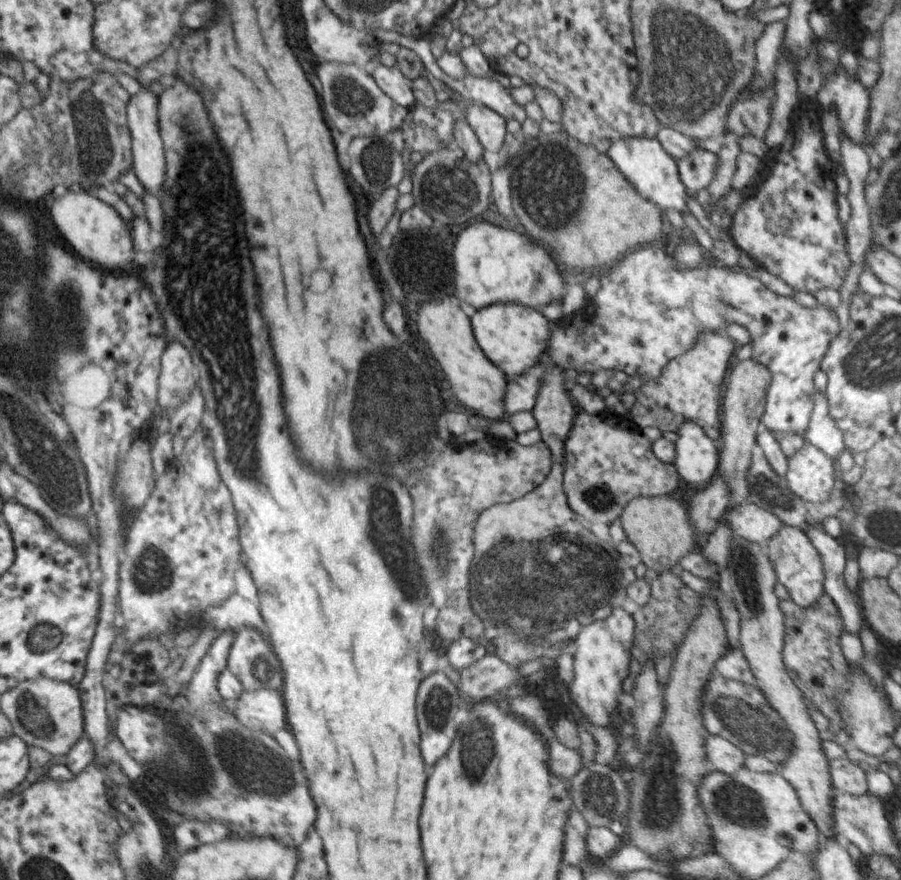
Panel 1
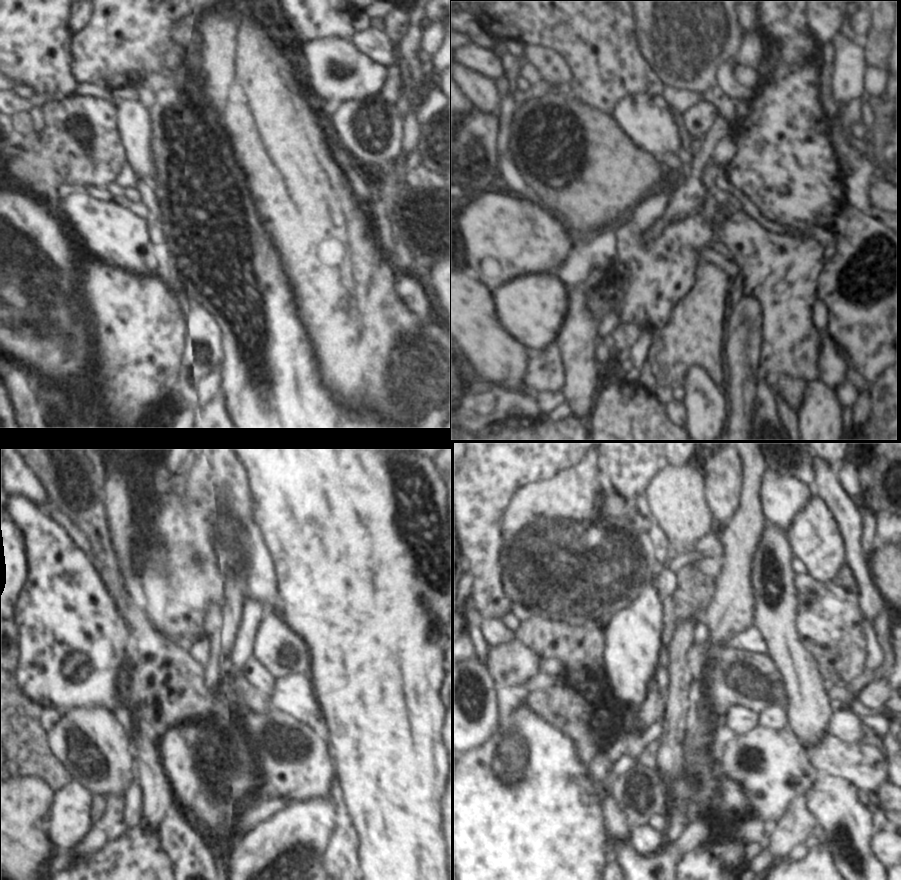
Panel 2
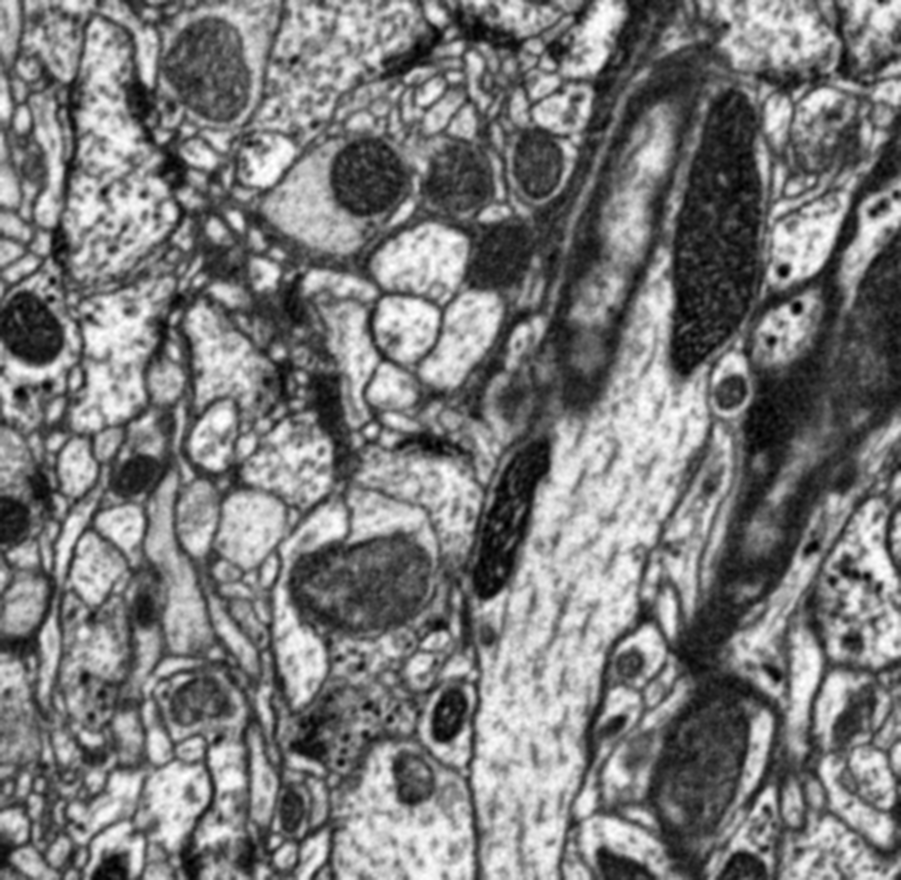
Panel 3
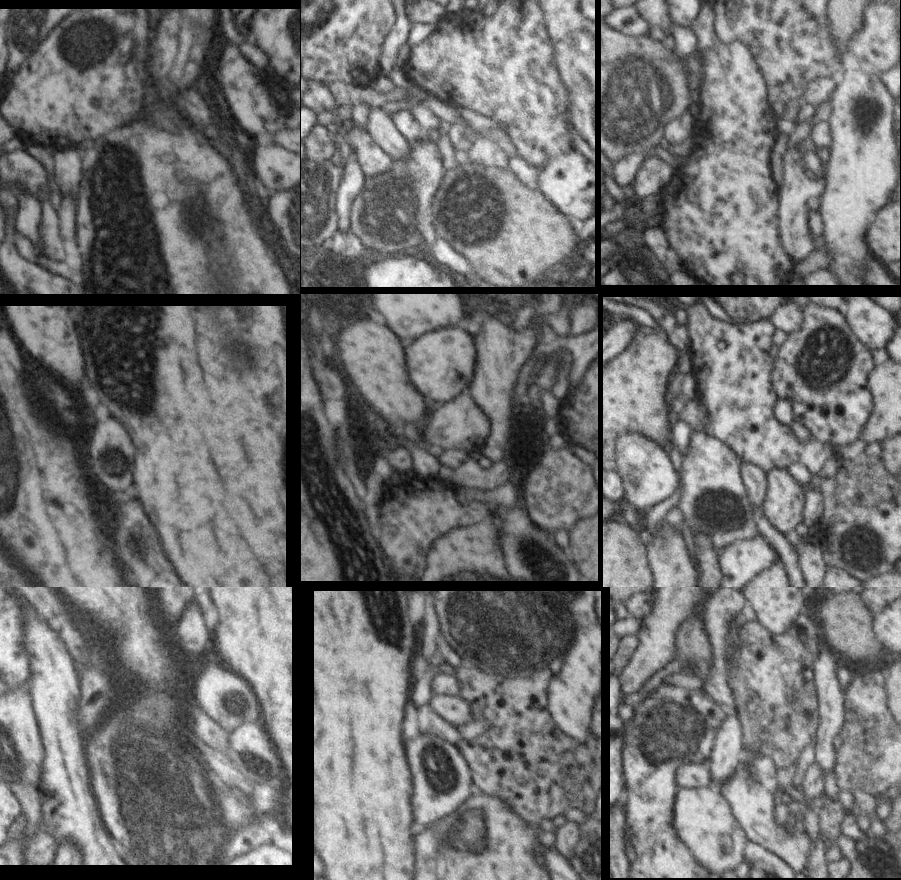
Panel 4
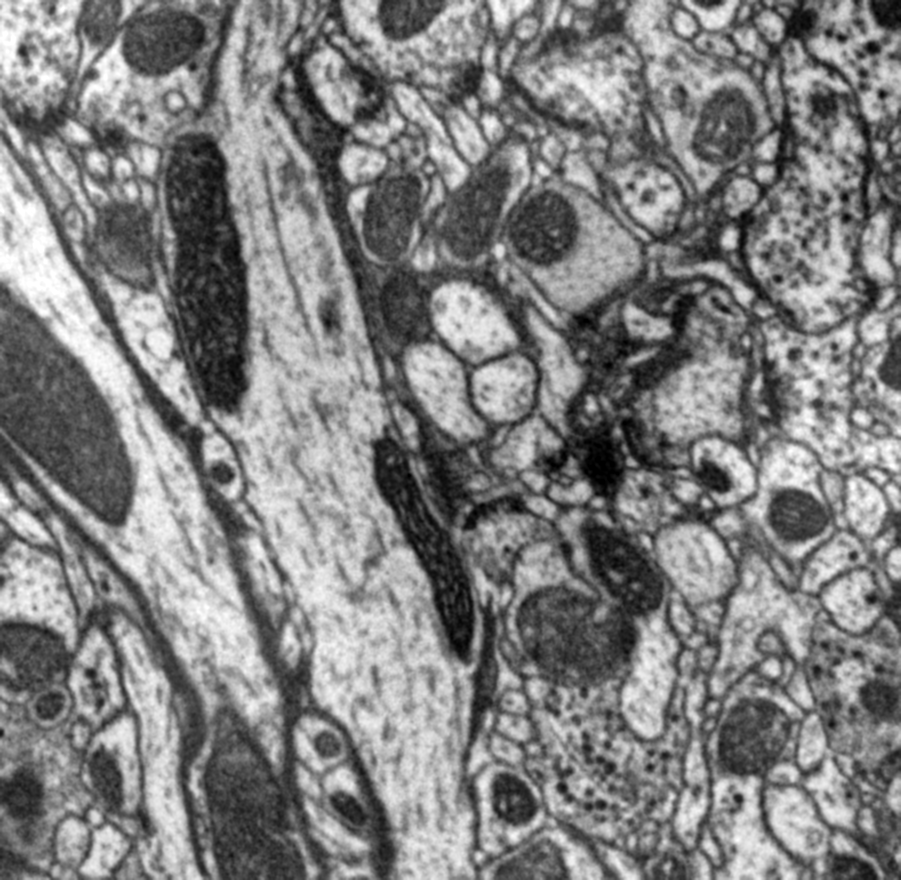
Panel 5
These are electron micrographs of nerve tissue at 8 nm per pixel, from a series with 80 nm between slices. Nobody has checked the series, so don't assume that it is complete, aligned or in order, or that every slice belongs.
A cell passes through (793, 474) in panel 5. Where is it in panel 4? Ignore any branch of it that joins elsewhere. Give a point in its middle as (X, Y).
(715, 501)

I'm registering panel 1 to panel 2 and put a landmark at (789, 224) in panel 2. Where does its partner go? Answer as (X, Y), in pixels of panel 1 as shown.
(796, 294)

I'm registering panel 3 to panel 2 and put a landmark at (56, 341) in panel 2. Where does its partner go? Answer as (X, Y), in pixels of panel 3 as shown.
(875, 349)

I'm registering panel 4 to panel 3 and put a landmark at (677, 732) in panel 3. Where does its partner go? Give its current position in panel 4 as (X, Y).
(188, 770)

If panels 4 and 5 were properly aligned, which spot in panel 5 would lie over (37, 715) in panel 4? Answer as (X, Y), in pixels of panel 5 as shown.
(143, 755)

